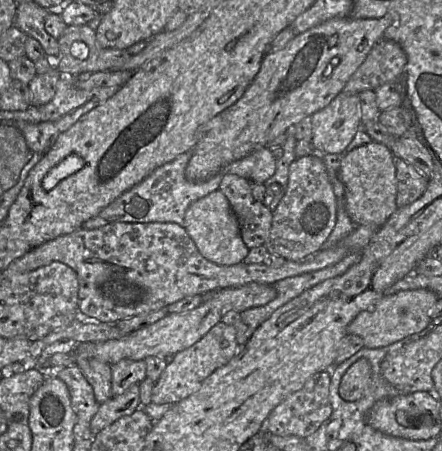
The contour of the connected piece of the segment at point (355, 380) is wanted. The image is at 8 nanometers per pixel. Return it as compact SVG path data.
M360 358L344 373L339 385L339 395L346 401L357 401L367 394L370 382L370 362Z

